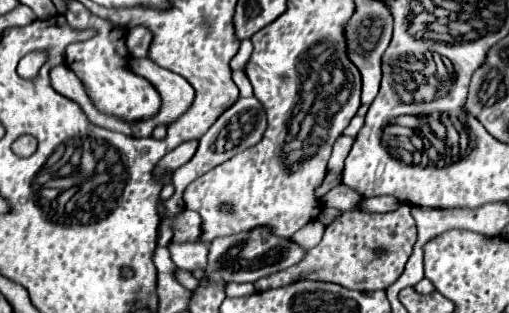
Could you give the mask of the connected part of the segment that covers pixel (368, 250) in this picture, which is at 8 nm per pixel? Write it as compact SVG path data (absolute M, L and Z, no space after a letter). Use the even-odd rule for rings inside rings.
M340 184L332 188L324 198L322 206L336 208L342 214L326 226L322 242L306 252L306 256L296 264L282 272L270 274L262 280L256 280L256 290L270 290L278 286L292 284L296 280L326 280L336 282L348 290L360 290L360 292L374 292L374 290L386 290L398 276L404 272L404 266L412 254L412 248L416 244L416 222L410 216L410 206L400 204L398 210L376 214L366 212L360 208L360 202L364 198L354 192L352 188ZM376 250L386 250L384 256L376 256Z

